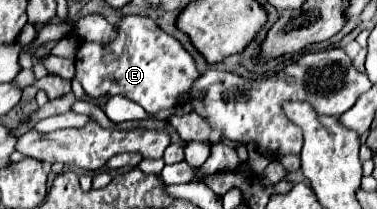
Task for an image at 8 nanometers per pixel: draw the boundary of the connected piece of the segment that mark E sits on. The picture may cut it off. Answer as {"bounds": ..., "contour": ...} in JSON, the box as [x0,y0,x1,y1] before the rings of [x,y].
{"bounds":[75,16,199,114],"contour":[[[123,16],[115,22],[115,28],[117,36],[109,44],[83,44],[75,56],[75,78],[81,82],[85,94],[89,98],[121,94],[141,104],[147,114],[175,108],[179,96],[189,92],[199,76],[191,54],[147,16]]]}

